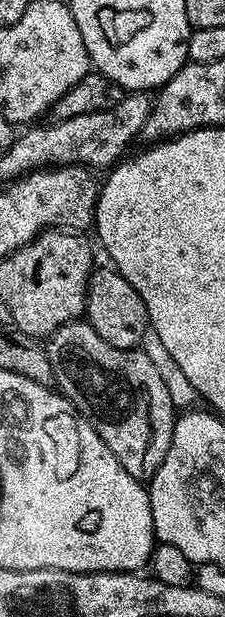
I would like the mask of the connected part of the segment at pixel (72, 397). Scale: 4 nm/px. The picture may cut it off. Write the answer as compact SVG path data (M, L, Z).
M82 319L52 332L46 337L45 347L58 391L97 430L105 446L113 450L113 458L125 466L130 476L140 482L150 481L161 462L165 462L165 454L169 454L177 409L147 353L139 348L109 346Z

